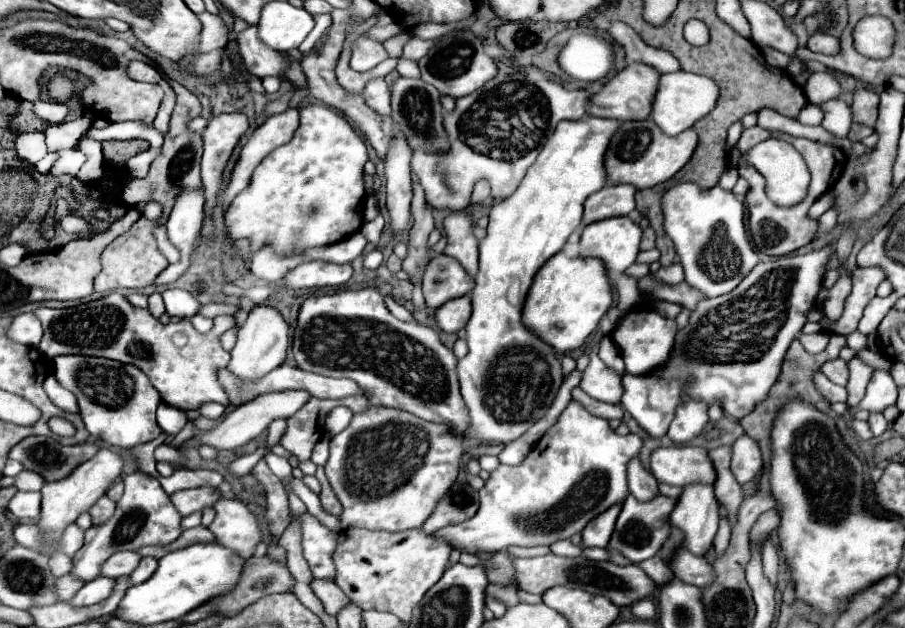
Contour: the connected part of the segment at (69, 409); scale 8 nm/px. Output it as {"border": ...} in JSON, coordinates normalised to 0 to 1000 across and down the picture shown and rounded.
{"border":[[[49,613],[49,619],[51,619],[51,629],[57,635],[57,642],[64,651],[69,651],[73,658],[86,658],[86,642],[77,623],[69,619],[66,613]]]}

